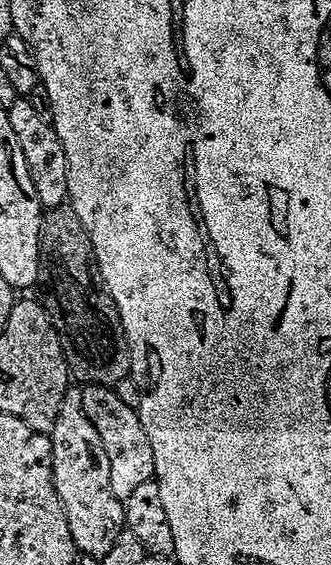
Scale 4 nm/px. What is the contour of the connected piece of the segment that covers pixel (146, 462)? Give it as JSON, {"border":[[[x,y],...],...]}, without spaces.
{"border":[[[87,383],[82,390],[81,407],[85,407],[89,423],[93,423],[97,435],[101,435],[101,447],[105,447],[105,455],[109,455],[109,487],[113,487],[113,495],[124,502],[140,483],[150,481],[155,476],[149,435],[145,435],[145,427],[141,427],[138,408],[132,402],[130,405],[118,393],[118,388]]]}

